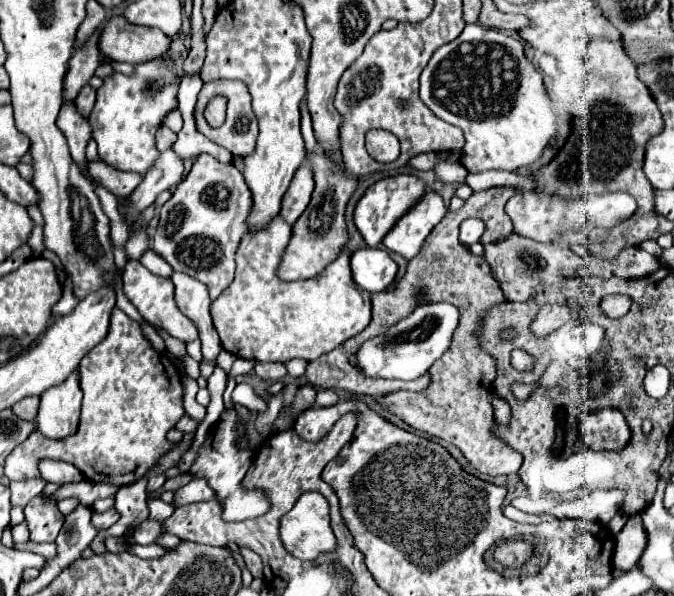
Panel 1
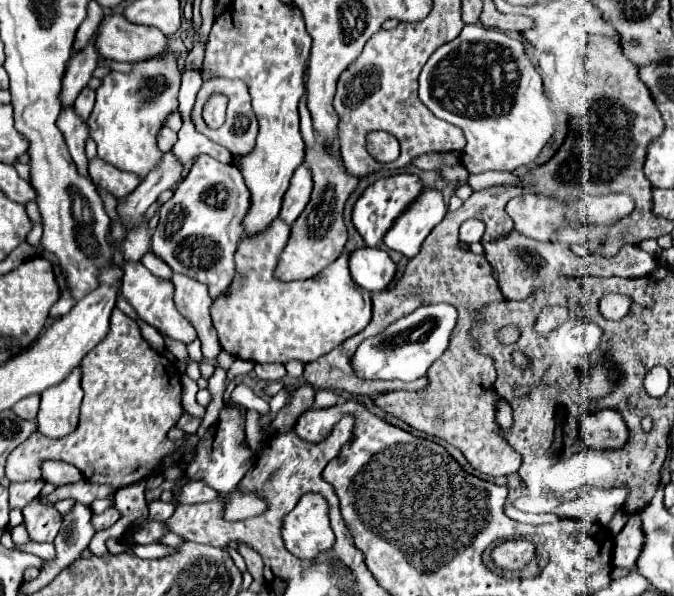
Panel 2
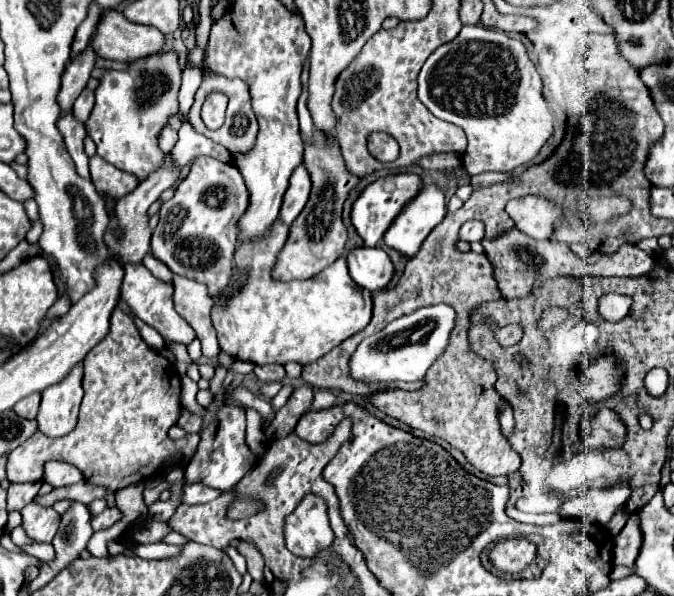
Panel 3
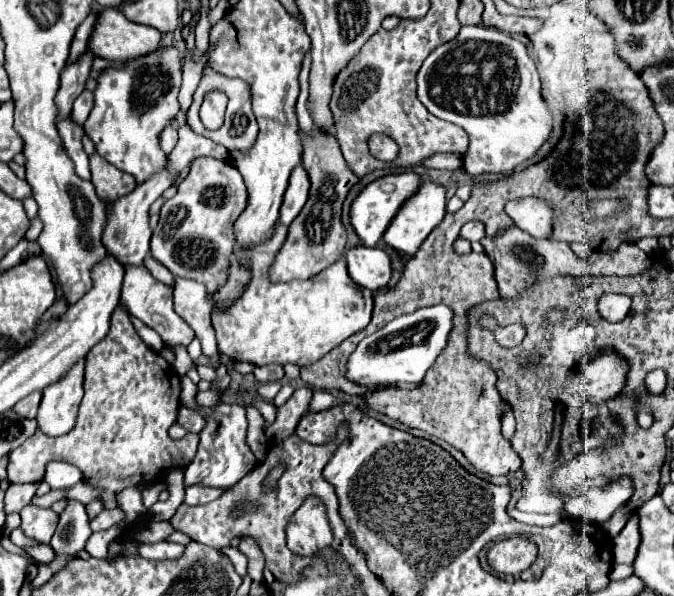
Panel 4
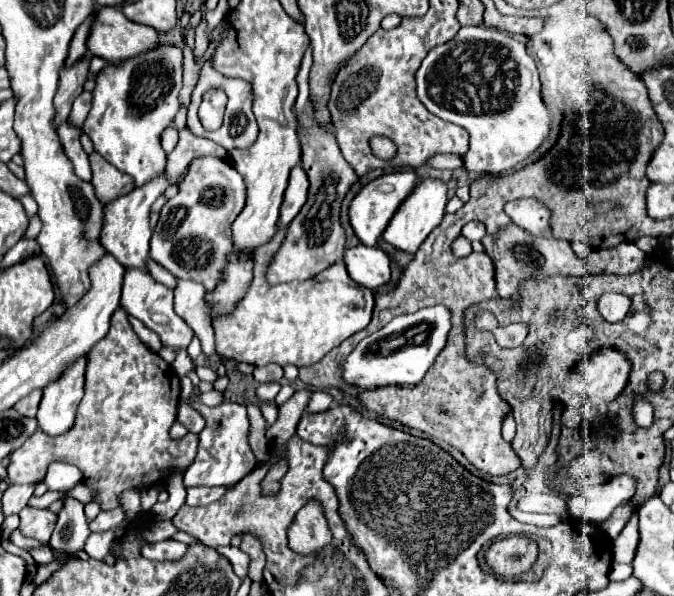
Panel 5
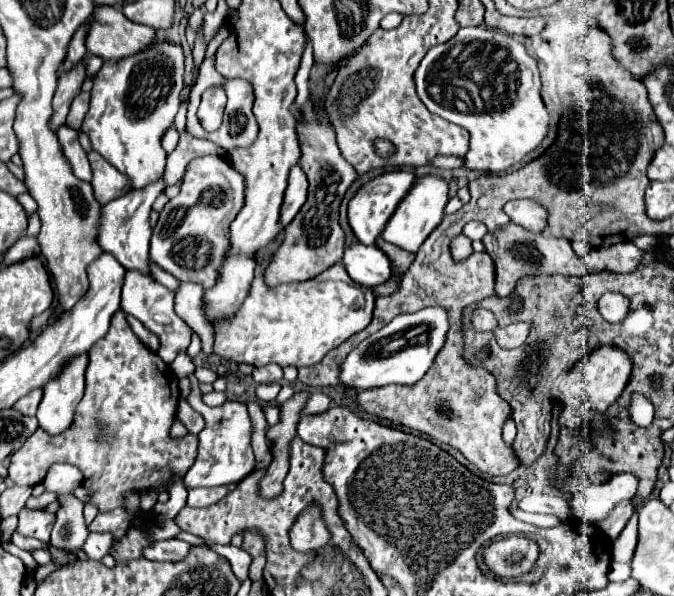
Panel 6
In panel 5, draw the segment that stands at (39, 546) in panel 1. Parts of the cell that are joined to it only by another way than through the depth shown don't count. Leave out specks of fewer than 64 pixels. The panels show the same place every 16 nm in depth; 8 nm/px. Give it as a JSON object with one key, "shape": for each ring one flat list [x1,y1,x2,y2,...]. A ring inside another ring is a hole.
{"shape":[[49,545,30,549,28,552,32,555,34,560,38,562,38,564,48,564,54,560,54,556]]}

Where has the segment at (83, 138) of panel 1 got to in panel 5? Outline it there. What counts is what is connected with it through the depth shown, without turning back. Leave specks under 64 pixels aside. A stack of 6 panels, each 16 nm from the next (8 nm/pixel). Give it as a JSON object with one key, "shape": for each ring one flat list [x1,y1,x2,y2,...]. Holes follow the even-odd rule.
{"shape":[[68,120,64,124,58,124,58,136,60,142,64,146,64,152,68,154,68,158,74,164,74,172,78,178,82,180,90,180,90,164,88,164,88,154,84,152,82,144,80,144,80,136,82,136,82,128,72,126]]}

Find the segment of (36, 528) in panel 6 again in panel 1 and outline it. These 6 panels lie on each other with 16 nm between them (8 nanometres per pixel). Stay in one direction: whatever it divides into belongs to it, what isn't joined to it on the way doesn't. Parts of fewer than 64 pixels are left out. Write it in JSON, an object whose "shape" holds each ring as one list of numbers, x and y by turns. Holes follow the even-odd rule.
{"shape":[[40,492,28,502,24,514,26,514,32,542,54,542,56,540,64,524,64,514,58,510,56,500]]}

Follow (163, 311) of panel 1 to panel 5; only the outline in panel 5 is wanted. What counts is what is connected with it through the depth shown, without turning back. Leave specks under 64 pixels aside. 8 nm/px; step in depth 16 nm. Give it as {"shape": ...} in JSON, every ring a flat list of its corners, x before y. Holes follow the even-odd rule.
{"shape":[[126,268,126,276,124,276,124,286,122,286,122,308,130,314,140,318,148,328,156,330,162,338,162,350,158,352,160,356,164,356,164,360,170,364,174,362,176,356,176,348,186,348,192,338,194,338,194,330,174,312,174,304,172,304,172,290,160,282,156,282,148,270,144,268]]}

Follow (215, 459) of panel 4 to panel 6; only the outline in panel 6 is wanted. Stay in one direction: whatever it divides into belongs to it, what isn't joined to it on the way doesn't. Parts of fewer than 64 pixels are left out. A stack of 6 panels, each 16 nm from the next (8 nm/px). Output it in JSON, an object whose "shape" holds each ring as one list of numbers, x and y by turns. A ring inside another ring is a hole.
{"shape":[[194,373,189,375,191,382,191,392,188,396,188,404,200,412,206,420,206,428,200,432,200,446,198,446,198,456,196,462,190,466,190,470,184,476,184,486,186,488,196,488,196,486,226,486,240,482,242,476,248,476,248,472,254,470,254,454,250,446,250,416,246,412,246,404,240,402,224,402,218,408,210,408,200,400,200,388]]}

